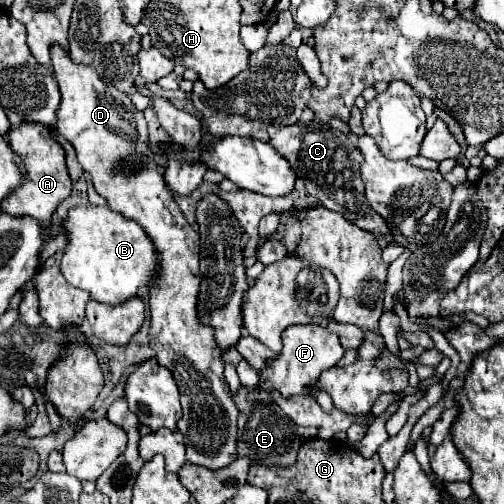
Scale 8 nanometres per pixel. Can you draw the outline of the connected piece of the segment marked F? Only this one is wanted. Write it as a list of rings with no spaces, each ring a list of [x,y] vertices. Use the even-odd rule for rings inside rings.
[[[290,325],[282,333],[282,351],[274,359],[270,359],[270,365],[262,369],[260,373],[260,387],[262,389],[276,389],[282,395],[306,395],[308,387],[312,387],[318,379],[318,375],[324,369],[334,367],[344,357],[344,347],[340,343],[340,337],[332,331],[328,331],[322,325]]]

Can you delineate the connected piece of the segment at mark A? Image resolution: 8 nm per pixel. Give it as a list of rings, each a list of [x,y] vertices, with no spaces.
[[[26,123],[22,127],[10,129],[8,143],[16,151],[16,155],[22,159],[26,167],[26,179],[20,187],[10,191],[10,195],[2,201],[2,213],[12,217],[38,219],[42,229],[48,229],[52,213],[72,191],[70,175],[64,163],[64,149],[54,141],[52,131],[46,131],[46,127],[38,127],[38,123]]]

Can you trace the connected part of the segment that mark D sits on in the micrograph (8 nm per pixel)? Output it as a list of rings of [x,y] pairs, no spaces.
[[[52,45],[50,47],[50,59],[52,59],[52,69],[60,85],[62,101],[56,111],[56,129],[64,139],[72,143],[76,149],[78,161],[84,171],[92,175],[92,183],[96,191],[108,199],[110,207],[118,213],[122,213],[126,219],[136,221],[144,233],[150,237],[150,241],[156,247],[158,253],[158,279],[150,285],[150,347],[156,351],[156,359],[160,365],[168,367],[176,379],[176,385],[180,389],[180,399],[182,399],[182,417],[178,419],[178,431],[182,431],[186,439],[186,459],[194,465],[202,465],[208,469],[222,469],[234,461],[234,451],[236,451],[236,419],[238,419],[238,409],[232,401],[230,389],[226,387],[224,381],[224,361],[222,355],[218,355],[218,347],[214,347],[214,337],[210,335],[210,327],[202,327],[196,317],[196,301],[198,301],[198,287],[200,287],[200,273],[198,273],[198,261],[200,261],[200,241],[196,229],[184,219],[180,213],[172,193],[168,191],[164,177],[158,171],[158,165],[154,159],[148,159],[146,165],[138,175],[132,179],[122,179],[120,175],[110,175],[110,169],[120,163],[122,157],[130,155],[134,147],[140,147],[140,151],[146,155],[148,151],[148,129],[146,129],[146,119],[144,113],[134,107],[130,97],[122,91],[118,91],[114,85],[104,83],[98,73],[90,65],[74,63],[72,57],[60,47]]]

